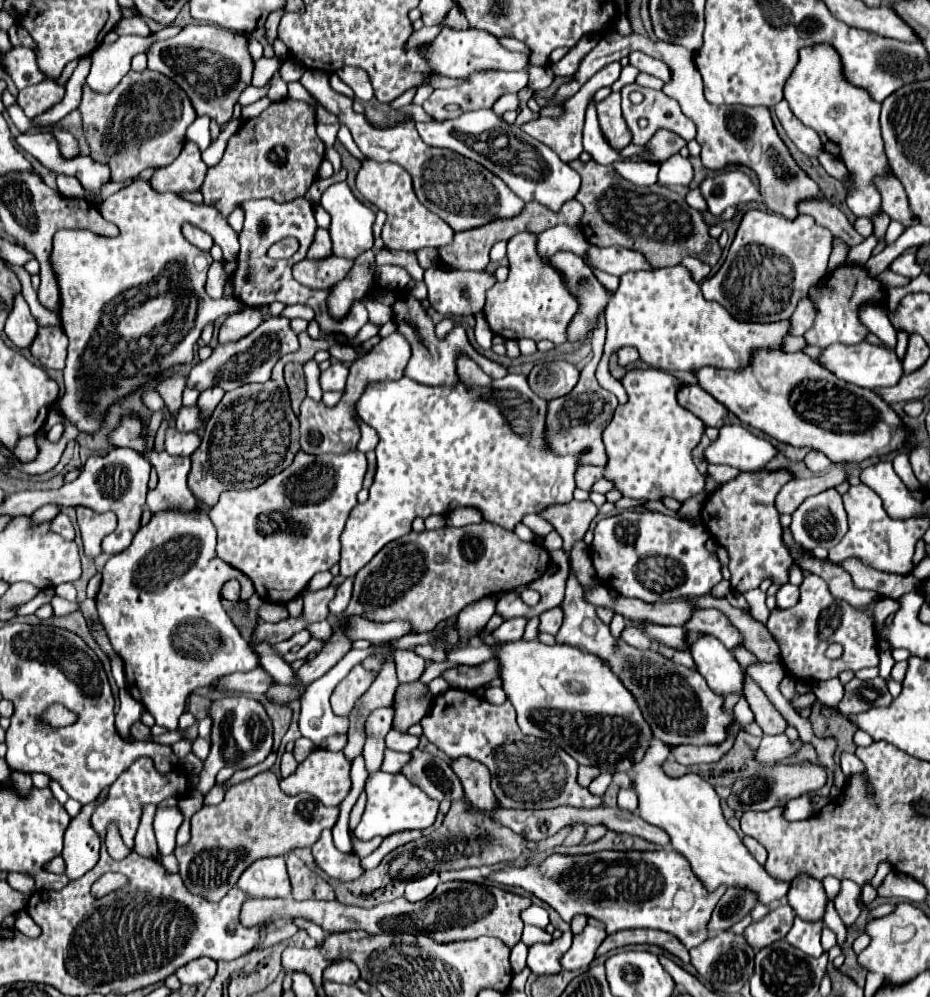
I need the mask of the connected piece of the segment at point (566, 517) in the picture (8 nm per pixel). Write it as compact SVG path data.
M570 501L568 505L552 505L546 509L546 513L540 513L546 521L550 521L556 531L560 533L564 545L564 553L568 555L570 561L570 551L574 547L574 543L582 541L592 519L598 515L598 509L592 501Z

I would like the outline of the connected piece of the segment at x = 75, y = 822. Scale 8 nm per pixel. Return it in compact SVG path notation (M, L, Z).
M90 803L80 809L80 813L70 821L64 833L64 851L62 859L66 863L66 877L78 879L90 871L100 857L100 835L90 825L90 815L96 803Z

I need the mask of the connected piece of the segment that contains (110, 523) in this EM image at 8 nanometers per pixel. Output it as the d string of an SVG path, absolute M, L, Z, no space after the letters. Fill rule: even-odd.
M84 505L76 507L78 527L84 541L84 551L88 557L96 557L102 553L102 539L114 531L114 513L94 513Z

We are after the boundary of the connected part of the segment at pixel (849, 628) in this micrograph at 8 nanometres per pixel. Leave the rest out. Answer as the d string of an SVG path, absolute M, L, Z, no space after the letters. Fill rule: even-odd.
M808 575L800 585L800 601L790 609L774 609L768 619L768 631L776 635L776 641L780 645L780 661L786 667L786 671L794 679L806 679L810 683L826 681L832 677L838 677L840 671L860 671L866 667L878 665L878 639L874 633L874 619L866 609L856 609L850 603L832 597L828 591L828 585L818 575ZM830 643L840 643L844 647L844 655L836 661L830 661L824 651Z

